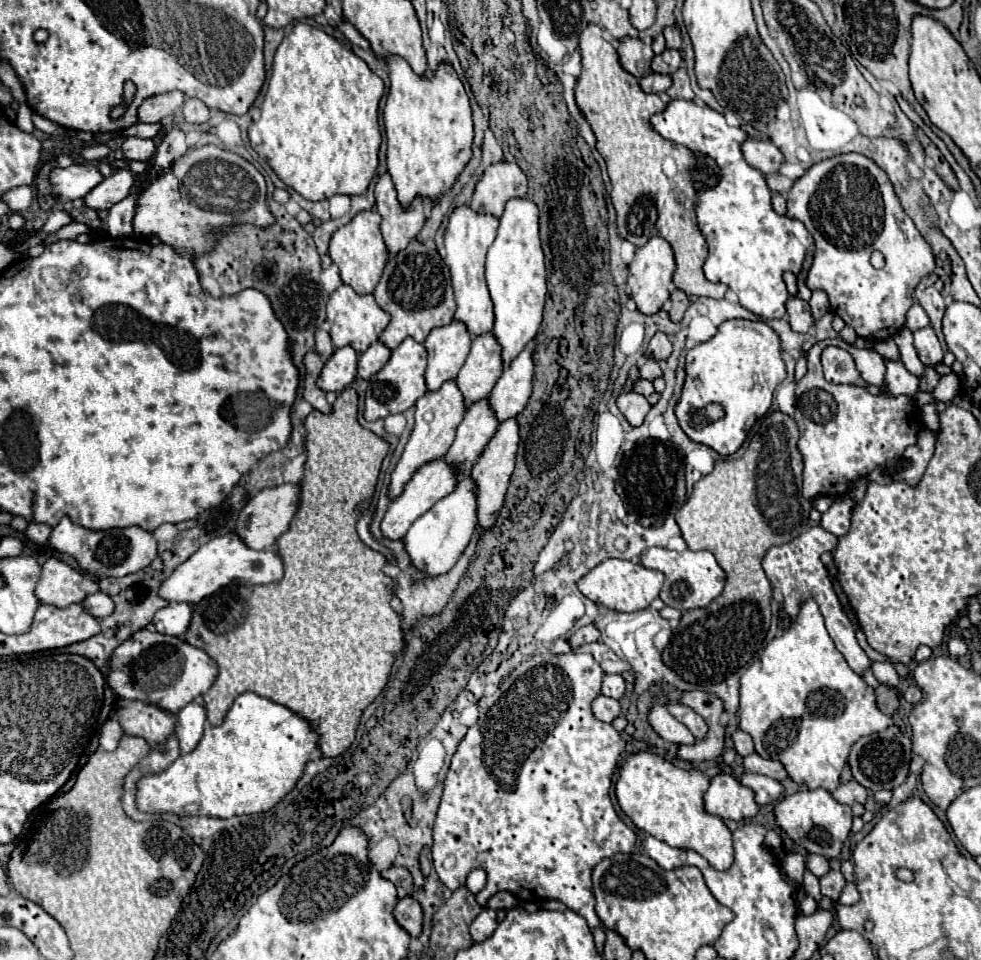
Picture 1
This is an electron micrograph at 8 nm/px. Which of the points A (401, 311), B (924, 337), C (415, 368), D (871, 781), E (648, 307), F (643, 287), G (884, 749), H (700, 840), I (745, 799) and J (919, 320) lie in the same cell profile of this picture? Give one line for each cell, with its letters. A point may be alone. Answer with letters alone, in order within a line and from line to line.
A
B
C
D G
E F
H
I
J

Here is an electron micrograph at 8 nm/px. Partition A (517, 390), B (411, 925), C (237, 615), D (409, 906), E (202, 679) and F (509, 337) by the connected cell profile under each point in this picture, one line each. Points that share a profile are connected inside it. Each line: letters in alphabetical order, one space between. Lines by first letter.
A
B D
C
E
F

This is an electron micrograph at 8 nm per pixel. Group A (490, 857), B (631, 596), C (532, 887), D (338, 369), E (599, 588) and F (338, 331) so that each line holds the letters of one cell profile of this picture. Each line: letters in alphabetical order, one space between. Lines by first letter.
A C
B E
D
F

